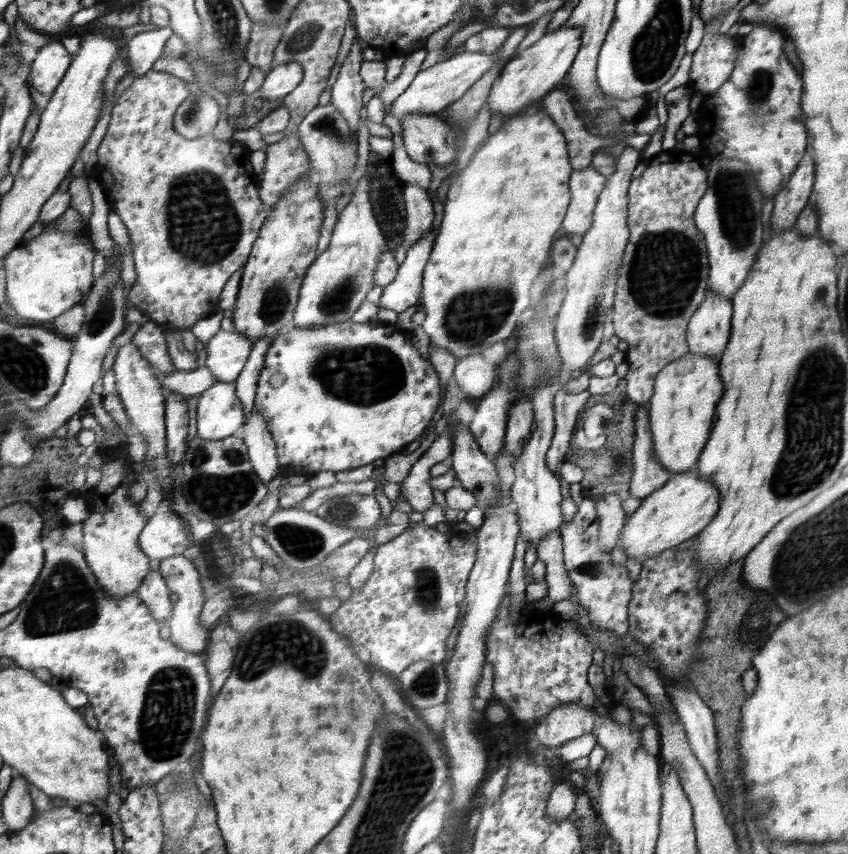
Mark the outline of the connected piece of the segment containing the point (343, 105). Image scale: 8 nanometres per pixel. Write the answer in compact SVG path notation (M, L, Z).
M354 40L350 52L340 66L340 71L334 86L332 86L331 103L346 119L353 132L358 132L360 110L362 110L362 96L365 91L360 67L363 63L363 49L358 40Z

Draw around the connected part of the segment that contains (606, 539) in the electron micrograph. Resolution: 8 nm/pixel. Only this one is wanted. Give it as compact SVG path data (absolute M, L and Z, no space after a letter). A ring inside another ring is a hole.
M606 495L597 502L597 514L600 516L600 541L601 549L606 555L610 555L618 535L625 526L626 512L622 509L622 501L618 495Z

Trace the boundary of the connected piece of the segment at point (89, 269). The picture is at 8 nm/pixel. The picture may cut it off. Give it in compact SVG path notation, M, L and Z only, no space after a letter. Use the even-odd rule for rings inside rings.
M86 224L88 231L84 235L66 233L58 228L48 227L38 237L28 243L23 243L14 252L10 253L4 264L7 268L7 295L8 302L24 318L42 324L53 325L58 317L70 312L76 305L82 304L93 290L94 283L94 258L97 248L93 243L91 229Z

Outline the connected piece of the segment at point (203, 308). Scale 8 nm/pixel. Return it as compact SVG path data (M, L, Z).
M150 71L142 76L142 78L136 78L134 83L124 91L123 95L114 104L109 129L98 150L98 162L104 166L101 183L116 200L115 210L117 214L122 215L133 240L139 277L129 291L129 303L134 308L148 315L151 318L151 322L158 321L165 327L183 330L191 329L200 320L206 320L206 318L214 316L217 311L221 310L220 300L222 300L222 292L224 292L228 280L248 260L250 248L253 248L253 245L256 244L262 226L265 225L267 220L267 214L262 209L262 202L258 194L259 190L256 186L255 172L252 170L252 164L250 164L250 150L248 148L244 148L242 143L232 139L218 140L214 137L214 133L206 137L189 139L177 131L176 118L178 109L185 104L190 95L192 95L192 92L190 92L187 82L166 71Z

